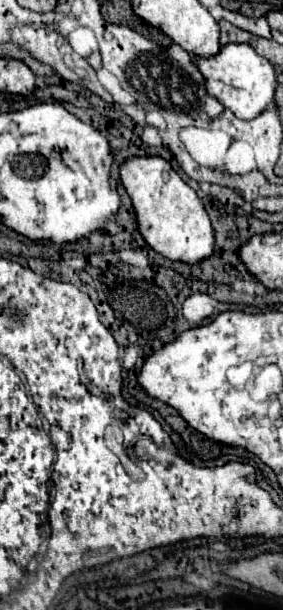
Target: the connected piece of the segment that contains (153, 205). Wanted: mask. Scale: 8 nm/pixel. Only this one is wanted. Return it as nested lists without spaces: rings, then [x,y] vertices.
[[[131,158],[121,166],[119,176],[133,200],[139,232],[155,252],[163,254],[169,260],[187,264],[197,264],[213,254],[215,232],[211,218],[197,192],[173,170],[173,166],[165,158]]]

